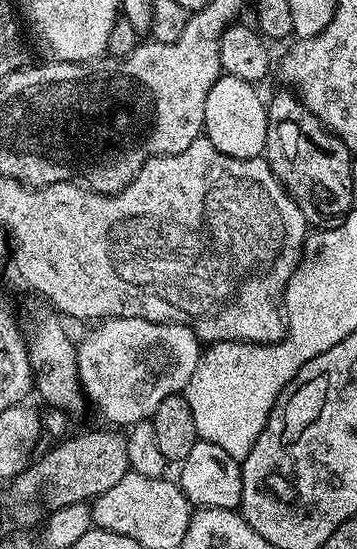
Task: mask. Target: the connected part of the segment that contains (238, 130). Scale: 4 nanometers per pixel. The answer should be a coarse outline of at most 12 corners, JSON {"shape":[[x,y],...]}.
{"shape":[[233,77],[212,83],[204,136],[224,155],[266,151],[267,102]]}

